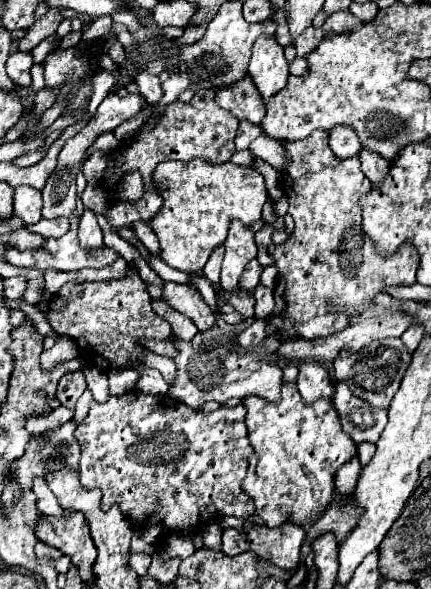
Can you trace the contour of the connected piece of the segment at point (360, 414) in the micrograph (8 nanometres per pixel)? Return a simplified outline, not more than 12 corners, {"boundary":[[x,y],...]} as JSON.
{"boundary":[[343,383],[333,405],[355,443],[377,443],[387,409],[355,397]]}

